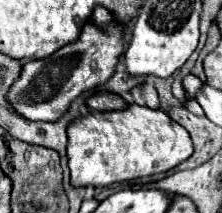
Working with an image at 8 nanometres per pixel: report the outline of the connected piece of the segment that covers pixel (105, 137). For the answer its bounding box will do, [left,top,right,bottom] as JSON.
[67,104,193,186]

